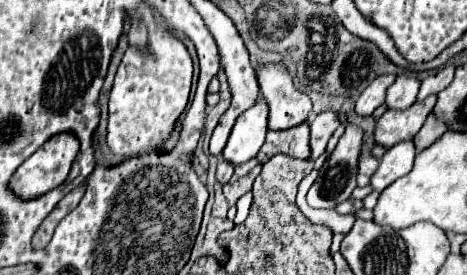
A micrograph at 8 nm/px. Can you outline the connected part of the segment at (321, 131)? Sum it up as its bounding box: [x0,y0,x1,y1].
[311,111,339,161]

